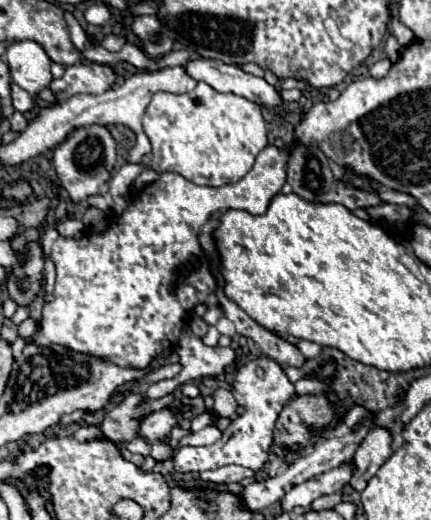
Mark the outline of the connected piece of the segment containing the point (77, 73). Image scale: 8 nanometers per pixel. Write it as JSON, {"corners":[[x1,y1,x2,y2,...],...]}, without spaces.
{"corners":[[86,62,86,64,74,64,66,68,64,76,54,80,50,84,50,90,54,92,54,102,50,106,62,104,66,98,74,94,102,94,106,92,116,80,116,74,110,66]]}

